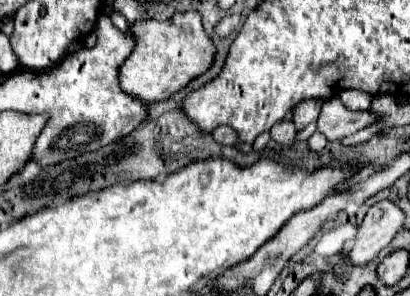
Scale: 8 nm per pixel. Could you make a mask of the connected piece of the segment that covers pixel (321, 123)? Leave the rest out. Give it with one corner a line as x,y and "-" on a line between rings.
330,98
330,100
324,100
316,130
320,134
324,134
330,142
336,142
336,140
342,140
342,138
366,128
372,120
374,120
374,116
370,114
370,110
350,112
348,108
342,106
342,102
338,98

